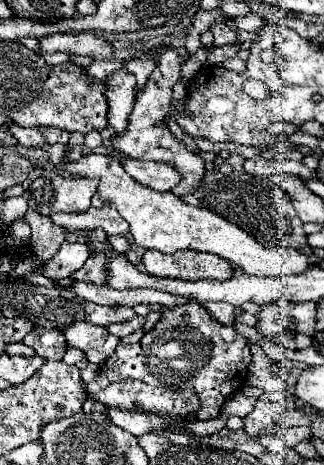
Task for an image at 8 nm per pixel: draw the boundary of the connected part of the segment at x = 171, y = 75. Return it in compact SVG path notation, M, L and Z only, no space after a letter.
M169 48L161 54L159 58L159 66L151 72L147 84L135 94L135 104L133 104L133 110L129 114L129 124L125 128L125 132L121 134L113 134L111 138L111 146L123 154L127 154L129 158L135 158L135 160L159 160L159 162L167 162L169 166L177 168L177 172L181 174L181 180L179 184L171 190L175 196L183 196L183 194L189 194L199 182L201 182L201 176L205 172L205 162L203 158L199 158L197 154L193 154L181 140L177 140L165 118L171 110L171 98L173 98L173 84L179 80L181 76L181 64L179 64L179 54L177 50Z

